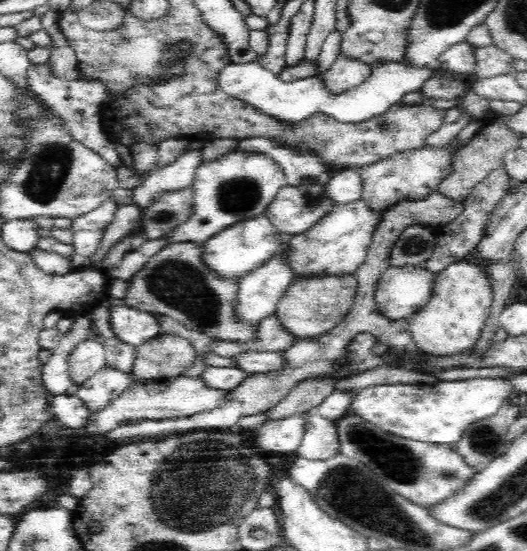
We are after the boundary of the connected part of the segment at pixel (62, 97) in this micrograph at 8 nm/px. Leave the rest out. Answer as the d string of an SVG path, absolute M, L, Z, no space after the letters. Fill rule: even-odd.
M50 62L31 63L27 69L27 83L31 91L38 95L53 109L56 117L61 119L61 129L78 143L97 153L114 169L124 169L122 153L116 142L107 134L99 118L99 103L106 98L106 89L97 81L80 81L78 78L62 78L52 72Z

